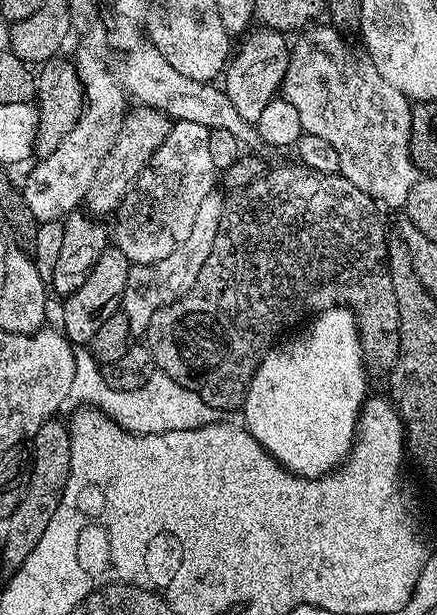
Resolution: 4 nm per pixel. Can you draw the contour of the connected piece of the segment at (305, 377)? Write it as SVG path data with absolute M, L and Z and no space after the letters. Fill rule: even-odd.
M346 306L322 310L303 328L300 334L290 335L291 341L280 341L272 346L261 360L241 407L241 422L257 440L257 444L261 444L261 448L272 454L290 474L301 478L319 478L342 466L351 453L359 425L359 412L369 397L369 375L367 367L363 365L359 327L355 325L352 310L348 310Z

